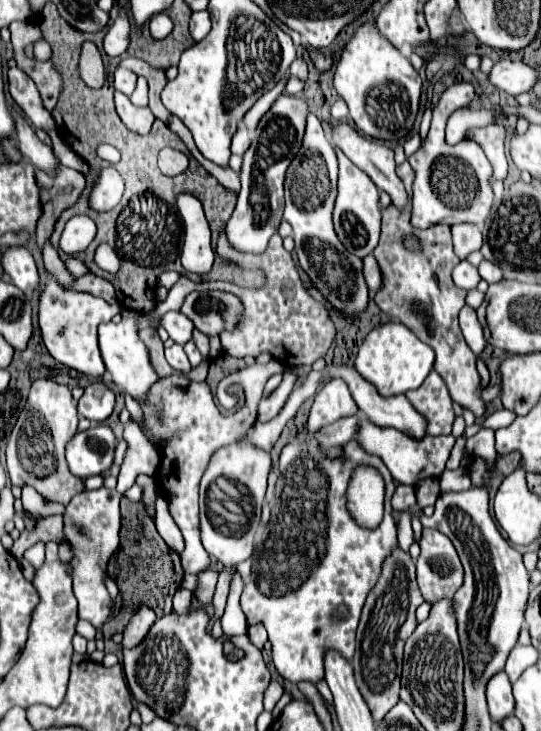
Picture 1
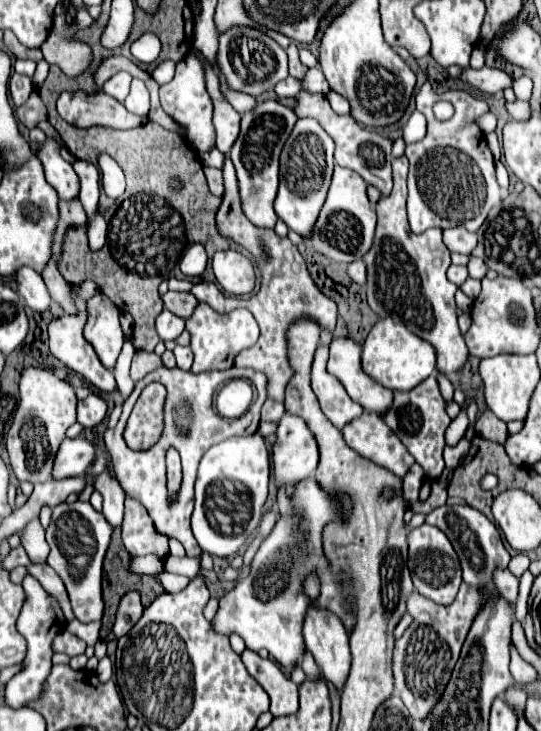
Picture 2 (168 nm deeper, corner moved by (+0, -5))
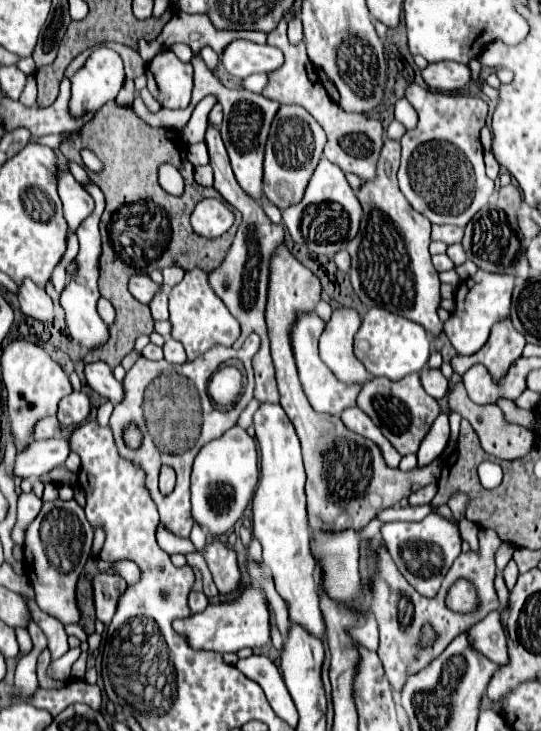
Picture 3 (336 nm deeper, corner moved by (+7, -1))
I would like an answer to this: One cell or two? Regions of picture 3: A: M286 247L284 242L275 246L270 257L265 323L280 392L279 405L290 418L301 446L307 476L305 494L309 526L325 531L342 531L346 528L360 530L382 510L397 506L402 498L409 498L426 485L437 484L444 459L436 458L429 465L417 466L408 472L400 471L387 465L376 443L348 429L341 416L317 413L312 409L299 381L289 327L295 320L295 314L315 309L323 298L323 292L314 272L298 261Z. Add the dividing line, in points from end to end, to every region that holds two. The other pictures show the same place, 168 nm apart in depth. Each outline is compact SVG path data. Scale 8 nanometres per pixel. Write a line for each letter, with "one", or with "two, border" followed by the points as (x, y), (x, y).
A: one

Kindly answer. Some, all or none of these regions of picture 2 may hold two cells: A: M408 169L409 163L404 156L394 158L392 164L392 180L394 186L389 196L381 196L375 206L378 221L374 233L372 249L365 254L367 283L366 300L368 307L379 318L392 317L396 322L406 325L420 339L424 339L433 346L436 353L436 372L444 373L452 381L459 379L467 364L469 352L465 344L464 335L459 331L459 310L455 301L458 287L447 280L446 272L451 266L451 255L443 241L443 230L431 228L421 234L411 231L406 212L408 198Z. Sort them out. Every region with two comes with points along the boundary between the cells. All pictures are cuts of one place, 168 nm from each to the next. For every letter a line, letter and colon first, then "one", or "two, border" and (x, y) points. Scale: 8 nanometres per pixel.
A: one

